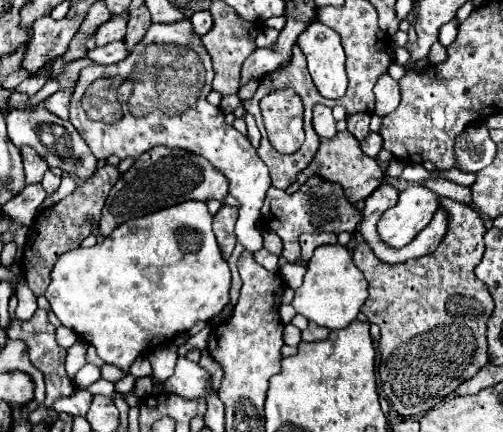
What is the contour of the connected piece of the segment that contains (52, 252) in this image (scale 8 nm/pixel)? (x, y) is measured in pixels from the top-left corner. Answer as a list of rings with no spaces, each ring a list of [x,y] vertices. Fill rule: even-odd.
[[[104,165],[88,181],[80,183],[66,199],[58,201],[52,207],[46,207],[38,213],[38,217],[30,225],[28,239],[26,239],[24,253],[22,253],[22,263],[20,263],[22,275],[26,277],[26,283],[34,295],[44,295],[46,287],[50,285],[50,271],[52,271],[54,263],[58,261],[58,257],[62,253],[68,253],[68,251],[80,247],[80,241],[94,233],[94,229],[98,227],[98,221],[100,221],[100,215],[102,215],[104,201],[118,177],[120,177],[120,173],[116,167]]]

